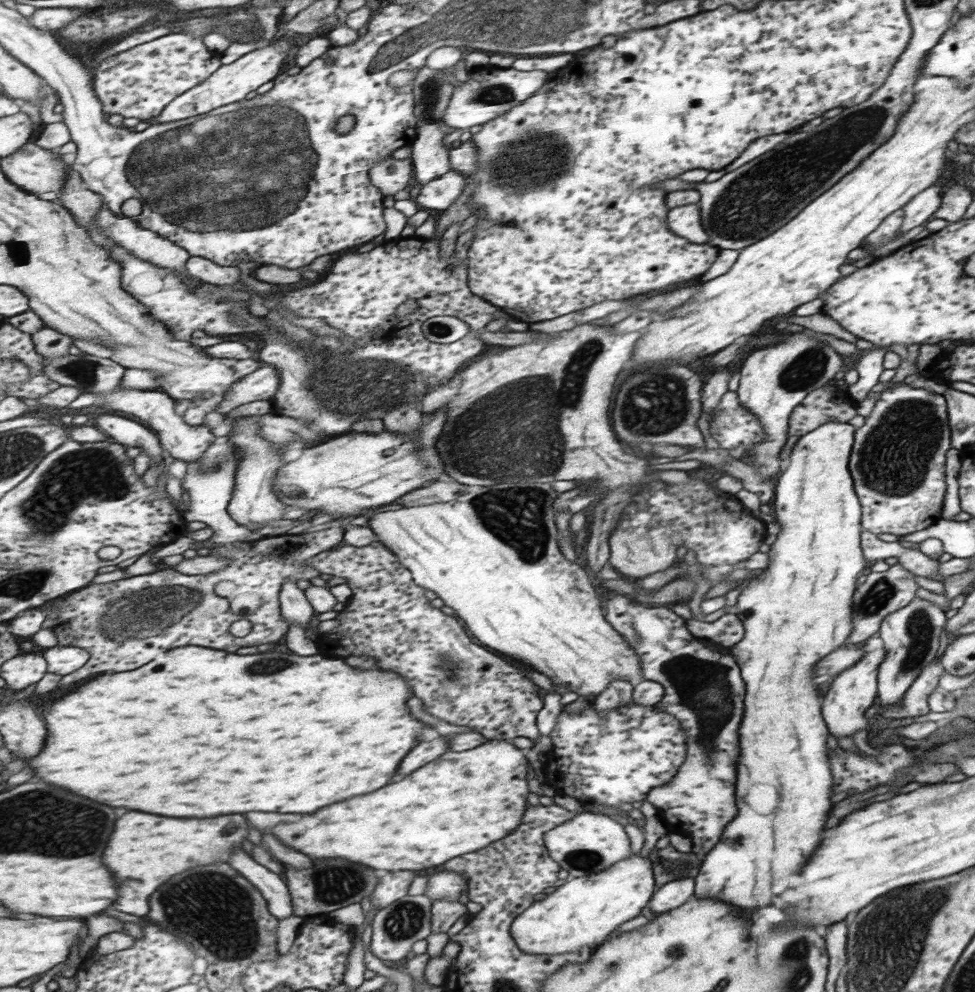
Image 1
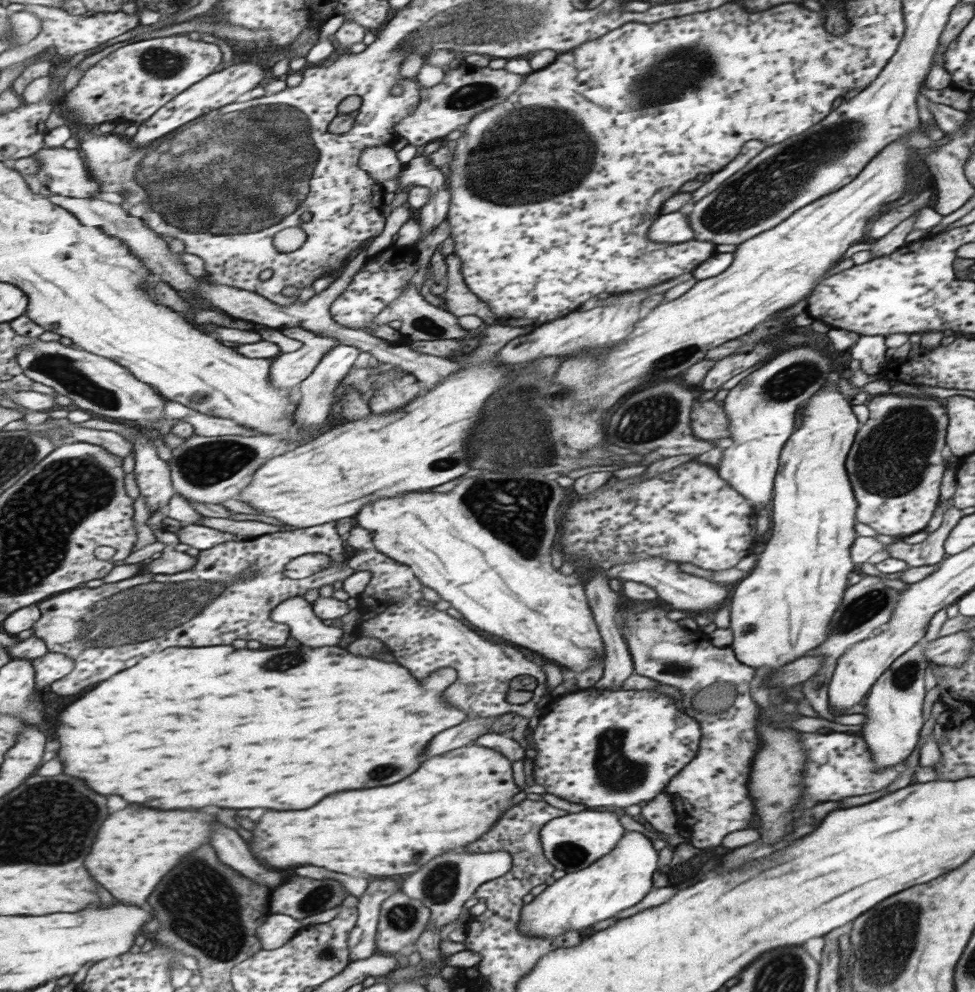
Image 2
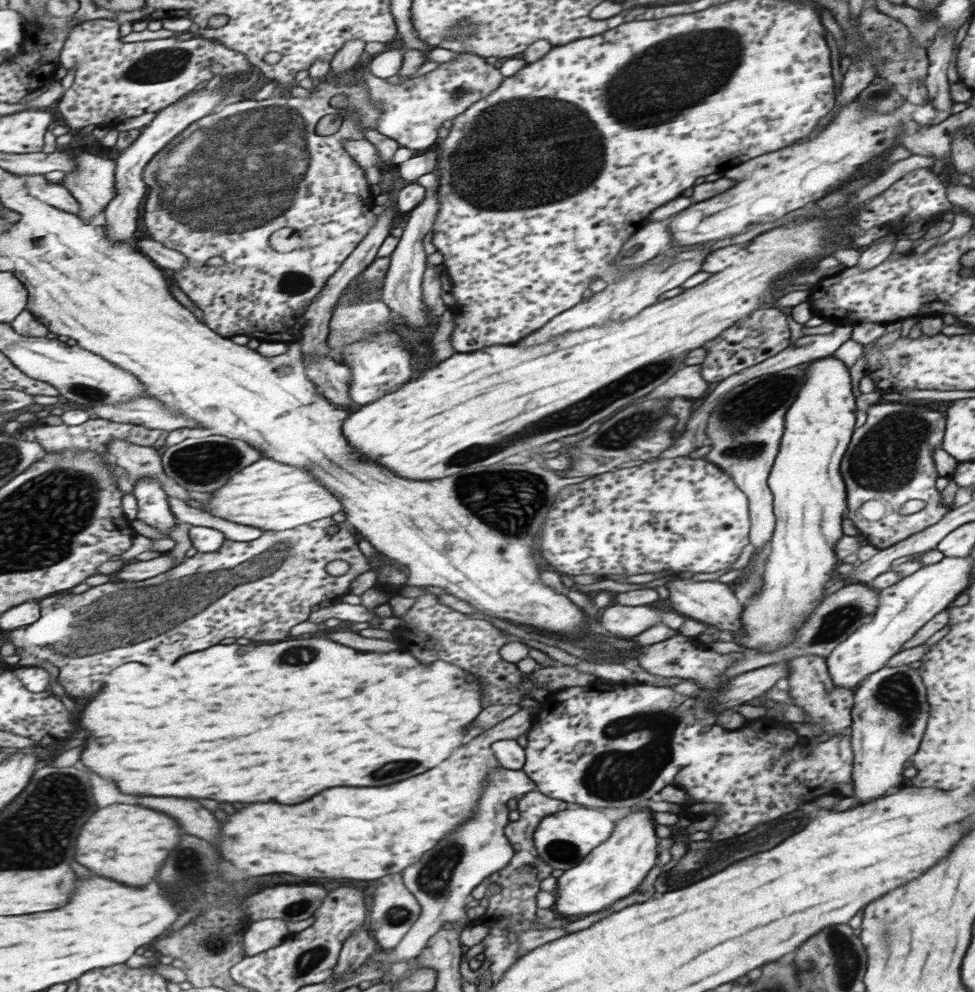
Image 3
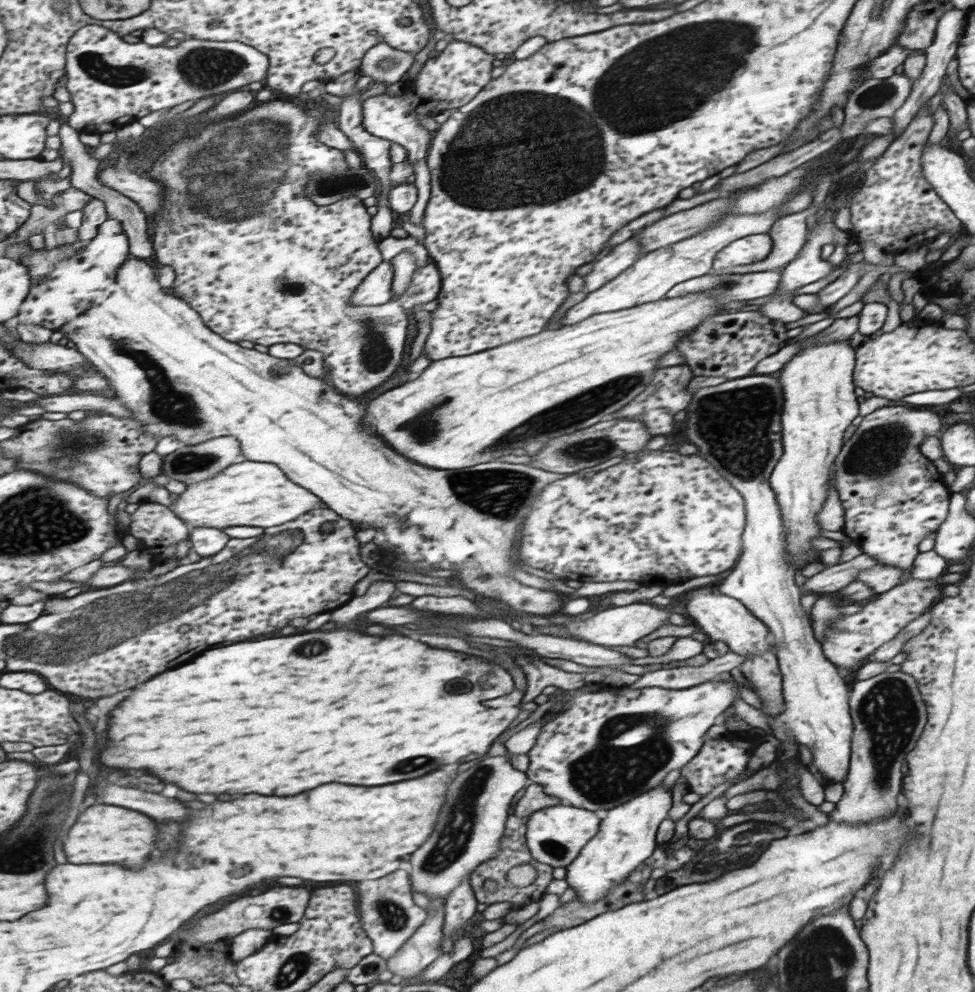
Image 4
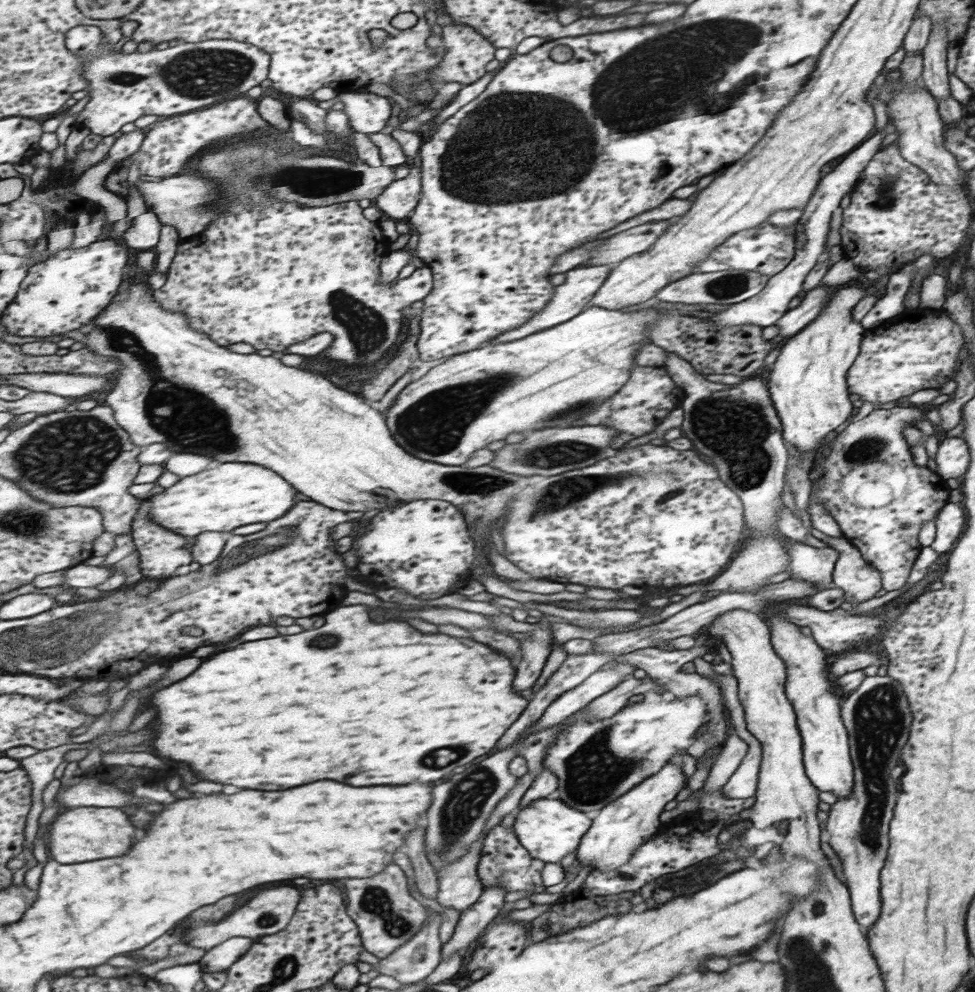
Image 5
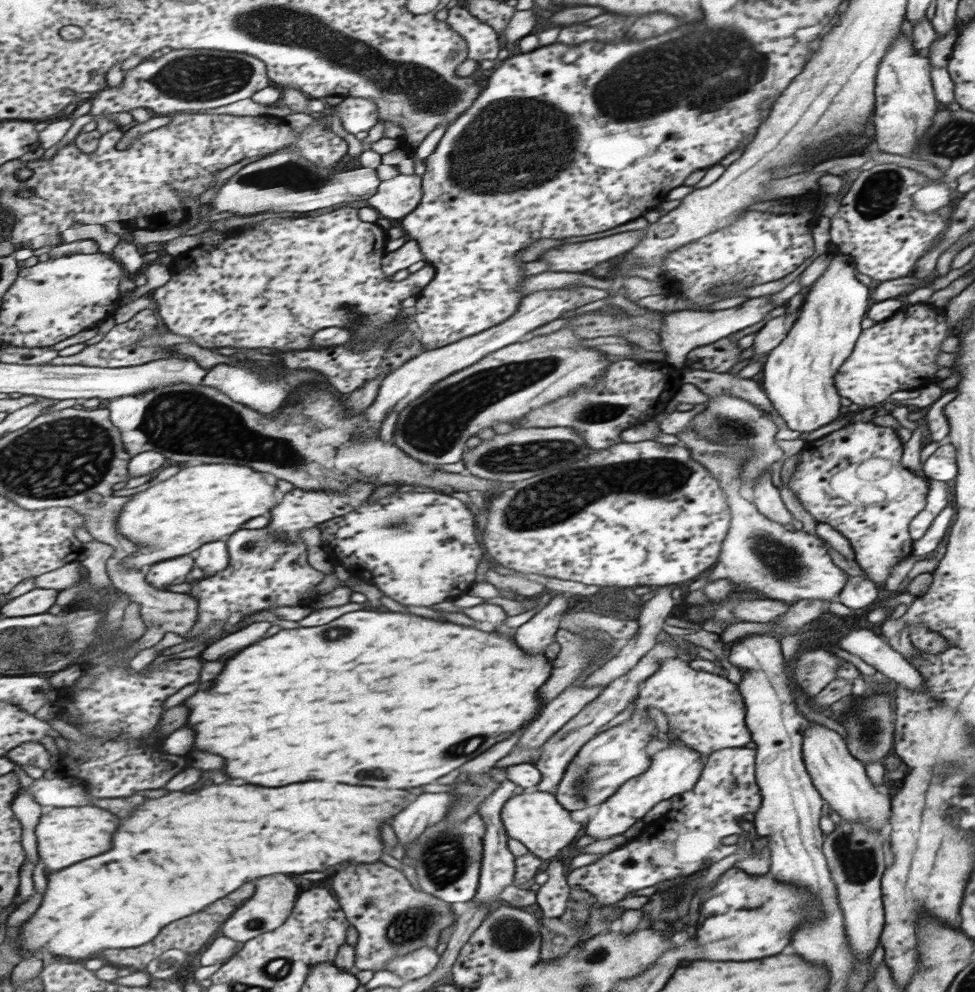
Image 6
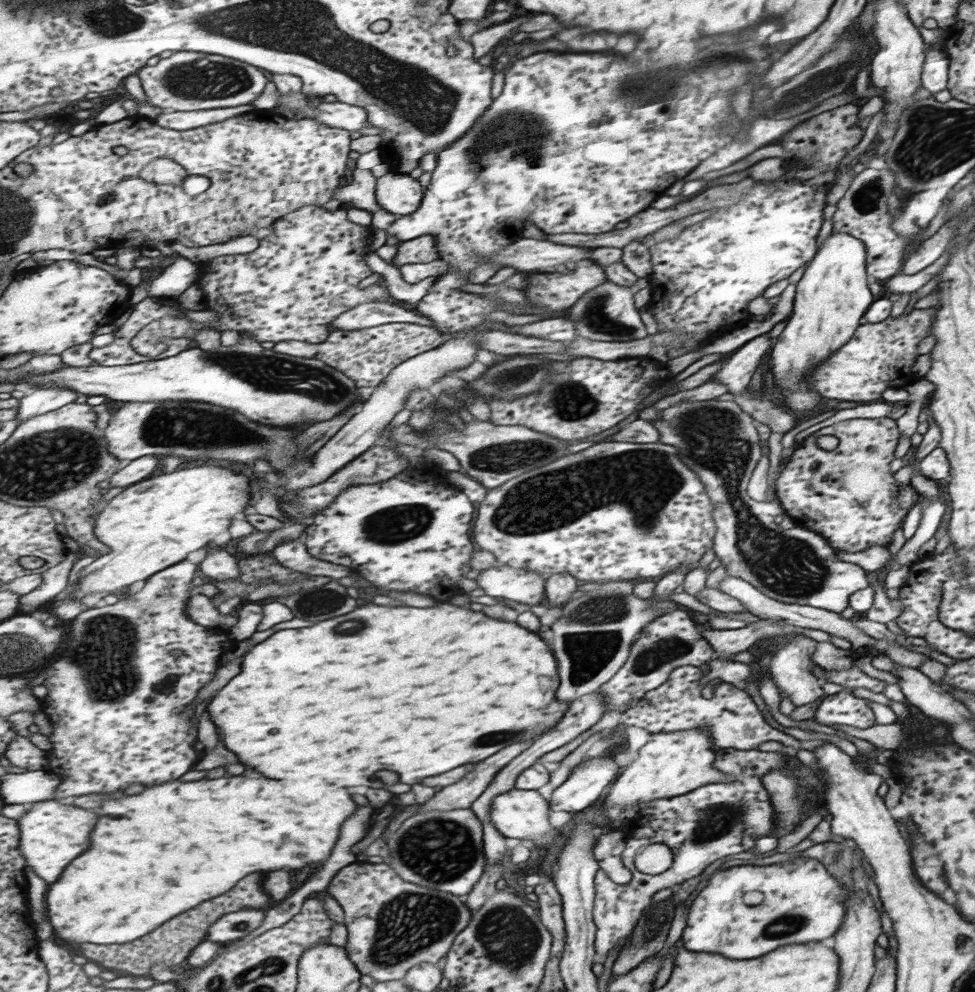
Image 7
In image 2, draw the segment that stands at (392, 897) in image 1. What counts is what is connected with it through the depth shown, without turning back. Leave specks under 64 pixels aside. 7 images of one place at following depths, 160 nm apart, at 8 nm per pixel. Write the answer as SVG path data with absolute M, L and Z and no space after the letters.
M393 877L377 878L371 882L357 908L360 917L352 936L349 937L352 961L369 958L378 952L376 936L383 903L402 891L402 884Z

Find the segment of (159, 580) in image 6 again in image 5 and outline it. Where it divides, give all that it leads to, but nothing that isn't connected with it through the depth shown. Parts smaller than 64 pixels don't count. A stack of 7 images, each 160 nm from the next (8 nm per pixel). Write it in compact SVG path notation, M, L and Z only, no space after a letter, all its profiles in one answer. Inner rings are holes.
M141 509L133 521L133 534L136 551L140 555L140 567L147 579L158 579L160 581L174 577L176 574L194 561L190 540L183 538L181 534L175 534L148 515L147 509ZM189 544L189 546L187 546Z

